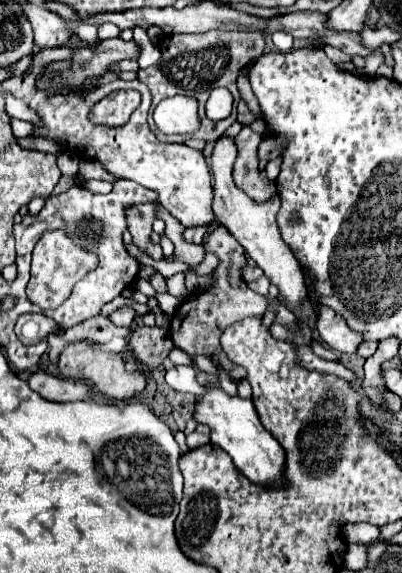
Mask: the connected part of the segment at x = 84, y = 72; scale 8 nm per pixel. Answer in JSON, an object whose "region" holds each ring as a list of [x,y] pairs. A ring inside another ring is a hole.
{"region":[[[117,36],[117,38],[111,38],[111,40],[101,40],[97,46],[75,48],[73,68],[71,68],[69,72],[65,72],[65,74],[59,74],[59,76],[63,76],[65,80],[69,80],[69,84],[71,84],[73,88],[81,88],[81,82],[83,82],[83,80],[87,80],[87,78],[95,80],[97,76],[105,74],[113,64],[117,64],[117,62],[121,62],[121,60],[125,60],[125,58],[137,60],[137,56],[139,56],[139,46],[137,46],[135,40],[125,42],[125,40],[119,38],[119,36]]]}

